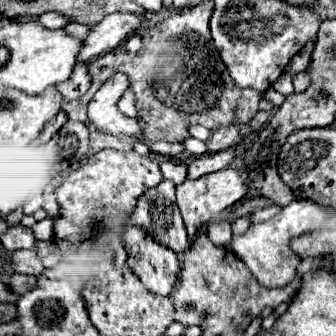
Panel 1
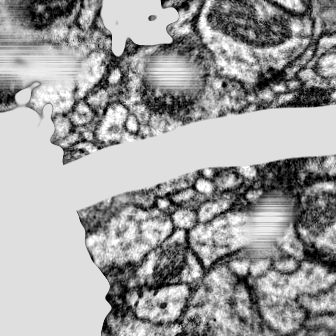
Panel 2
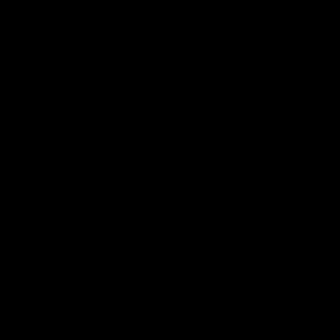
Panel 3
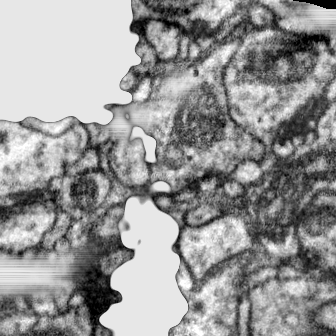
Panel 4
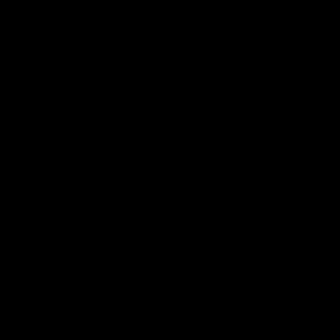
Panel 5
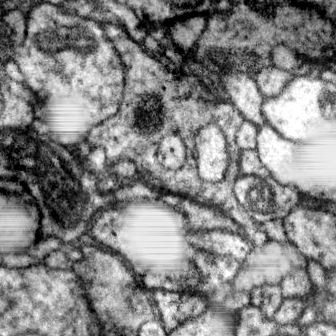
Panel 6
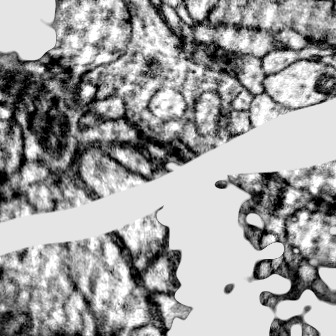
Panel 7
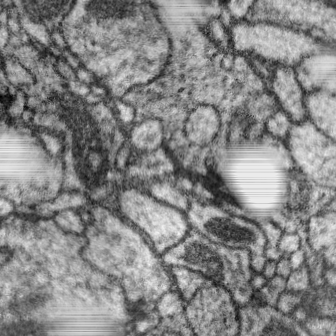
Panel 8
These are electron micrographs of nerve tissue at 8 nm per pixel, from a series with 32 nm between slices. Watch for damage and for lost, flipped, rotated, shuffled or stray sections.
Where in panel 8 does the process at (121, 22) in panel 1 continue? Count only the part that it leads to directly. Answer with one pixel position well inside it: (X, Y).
(283, 85)

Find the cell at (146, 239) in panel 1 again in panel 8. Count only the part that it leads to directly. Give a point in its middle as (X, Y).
(188, 281)

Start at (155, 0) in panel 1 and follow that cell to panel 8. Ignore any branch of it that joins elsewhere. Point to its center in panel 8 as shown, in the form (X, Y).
(240, 4)

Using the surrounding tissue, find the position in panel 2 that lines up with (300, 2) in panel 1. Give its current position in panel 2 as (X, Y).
(300, 18)

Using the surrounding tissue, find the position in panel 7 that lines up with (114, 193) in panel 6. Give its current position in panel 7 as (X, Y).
(97, 128)

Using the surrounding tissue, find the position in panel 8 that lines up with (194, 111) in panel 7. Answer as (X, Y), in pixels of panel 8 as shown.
(225, 131)

